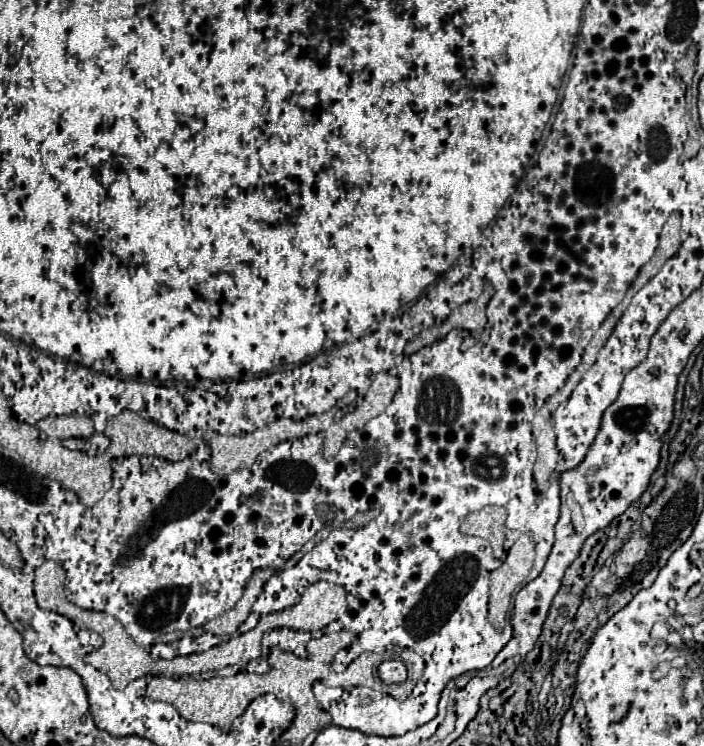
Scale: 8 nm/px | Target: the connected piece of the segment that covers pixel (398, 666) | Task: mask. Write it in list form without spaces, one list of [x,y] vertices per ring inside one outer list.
[[[385,661],[379,665],[379,677],[385,683],[401,683],[407,677],[407,669],[401,661]]]

